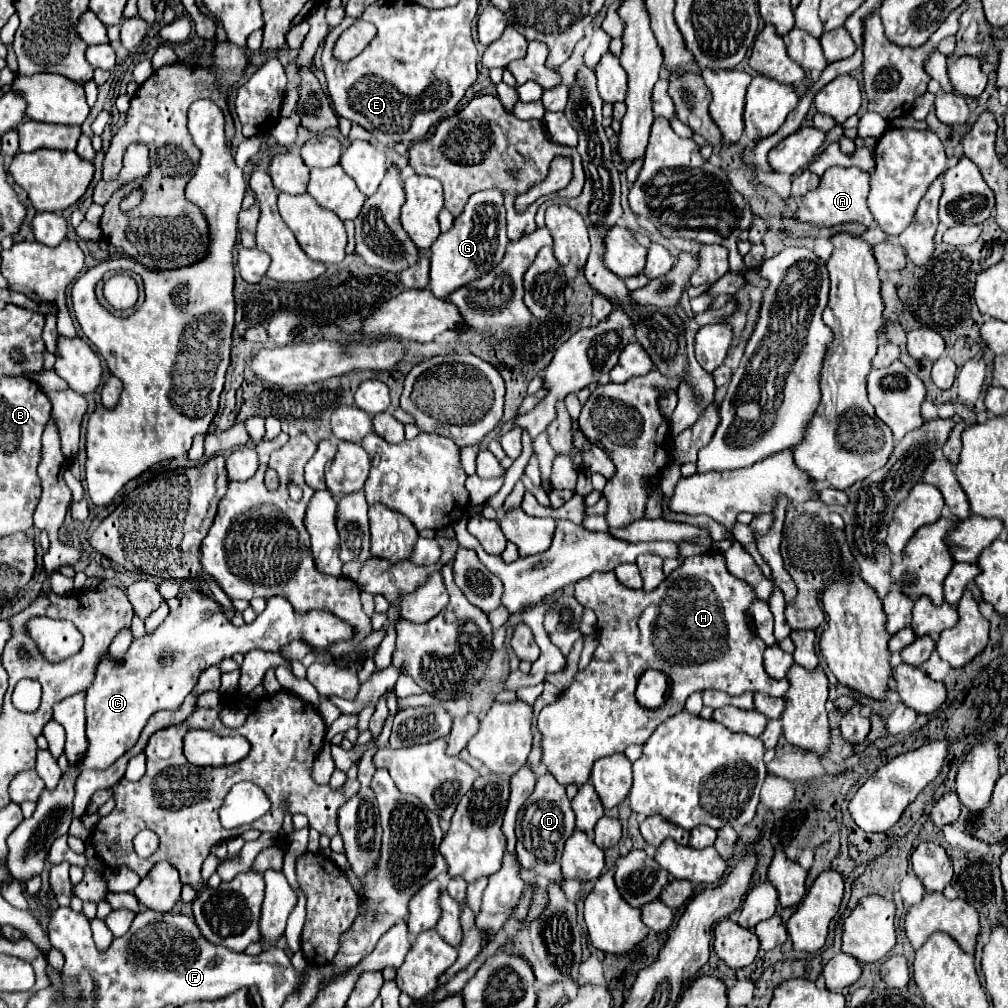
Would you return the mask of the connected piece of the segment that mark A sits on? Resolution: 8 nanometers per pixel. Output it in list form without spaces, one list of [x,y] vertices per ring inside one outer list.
[[[832,166],[822,174],[818,188],[808,192],[806,196],[802,196],[800,206],[794,212],[794,220],[806,222],[812,226],[820,226],[820,228],[838,226],[844,222],[860,222],[868,228],[870,224],[874,224],[874,218],[866,206],[868,188],[870,188],[870,174],[868,172],[864,172],[856,166],[850,166],[850,168]]]

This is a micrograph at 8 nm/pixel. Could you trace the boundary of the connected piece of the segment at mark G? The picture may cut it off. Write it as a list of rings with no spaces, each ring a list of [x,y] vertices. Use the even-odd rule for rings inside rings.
[[[482,190],[468,198],[464,212],[454,218],[454,226],[442,232],[430,248],[430,292],[436,298],[448,298],[460,286],[490,272],[504,258],[508,246],[506,210],[498,190]]]

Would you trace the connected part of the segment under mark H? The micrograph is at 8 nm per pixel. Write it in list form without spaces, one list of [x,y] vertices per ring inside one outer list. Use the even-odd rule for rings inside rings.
[[[706,552],[704,556],[690,556],[684,560],[666,580],[652,592],[632,590],[618,582],[614,572],[596,572],[582,582],[574,584],[574,598],[596,612],[598,622],[598,648],[582,674],[574,676],[574,682],[564,690],[556,702],[542,708],[538,716],[538,728],[542,732],[542,764],[556,776],[564,786],[586,784],[590,778],[592,764],[602,756],[612,756],[624,752],[630,744],[644,744],[652,732],[666,718],[674,716],[684,708],[684,702],[694,692],[722,690],[738,696],[746,690],[764,692],[768,696],[784,696],[788,690],[788,680],[774,680],[766,674],[762,664],[762,654],[766,644],[750,630],[748,606],[756,598],[754,590],[742,580],[734,578],[724,564],[720,552]],[[646,670],[660,670],[672,680],[672,690],[668,700],[656,708],[642,708],[634,696],[638,678]]]

